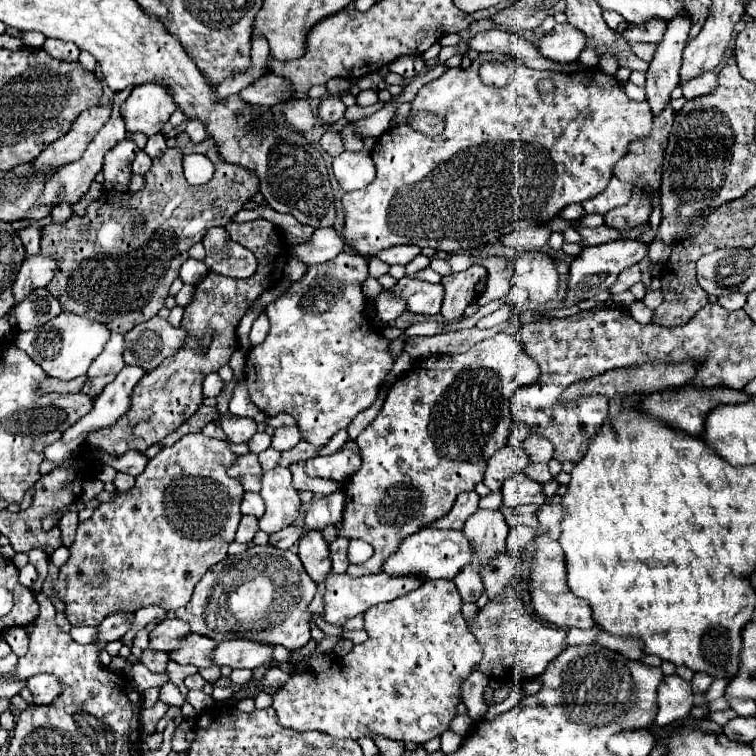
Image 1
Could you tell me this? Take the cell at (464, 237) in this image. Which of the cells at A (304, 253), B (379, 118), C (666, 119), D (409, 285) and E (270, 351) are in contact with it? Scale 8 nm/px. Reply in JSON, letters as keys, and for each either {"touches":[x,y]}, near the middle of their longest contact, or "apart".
{"A":{"touches":[343,241]},"B":{"touches":[383,132]},"C":{"touches":[633,141]},"D":"apart","E":{"touches":[357,252]}}

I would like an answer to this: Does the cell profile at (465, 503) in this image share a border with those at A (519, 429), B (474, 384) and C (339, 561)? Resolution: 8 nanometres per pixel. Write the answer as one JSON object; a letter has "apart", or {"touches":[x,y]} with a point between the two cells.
{"A":"apart","B":{"touches":[452,506]},"C":"apart"}

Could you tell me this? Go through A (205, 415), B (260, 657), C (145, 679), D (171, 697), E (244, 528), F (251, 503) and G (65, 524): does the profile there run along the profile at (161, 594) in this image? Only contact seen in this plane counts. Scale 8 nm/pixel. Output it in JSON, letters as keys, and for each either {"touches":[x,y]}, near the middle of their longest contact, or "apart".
{"A":{"touches":[181,437]},"B":"apart","C":"apart","D":"apart","E":{"touches":[237,527]},"F":{"touches":[240,504]},"G":{"touches":[75,533]}}

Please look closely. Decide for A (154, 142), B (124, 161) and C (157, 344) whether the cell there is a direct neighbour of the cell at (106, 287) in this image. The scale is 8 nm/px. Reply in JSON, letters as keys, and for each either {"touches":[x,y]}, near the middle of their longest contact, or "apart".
{"A":{"touches":[160,154]},"B":{"touches":[116,191]},"C":{"touches":[141,323]}}

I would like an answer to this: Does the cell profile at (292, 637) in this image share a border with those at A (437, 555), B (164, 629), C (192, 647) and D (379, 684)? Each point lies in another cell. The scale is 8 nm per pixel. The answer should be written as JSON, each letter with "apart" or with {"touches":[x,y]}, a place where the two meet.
{"A":"apart","B":{"touches":[187,625]},"C":{"touches":[205,635]},"D":"apart"}

